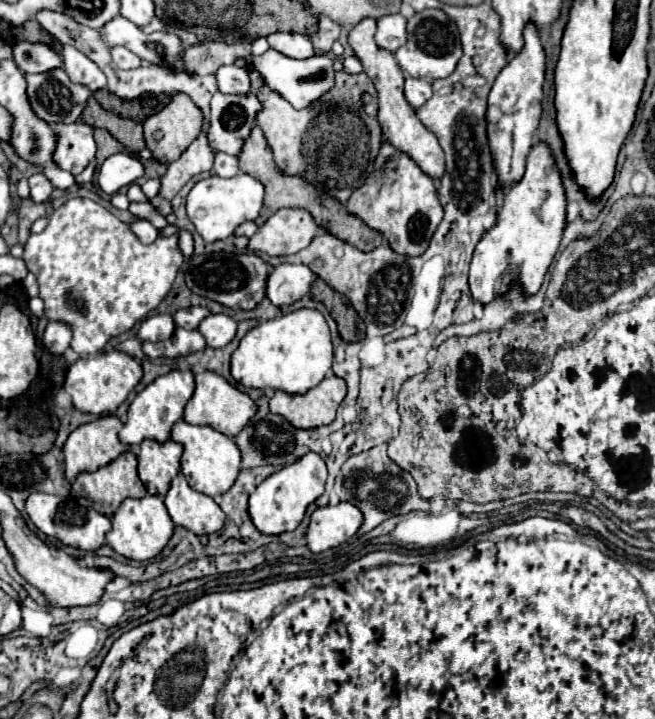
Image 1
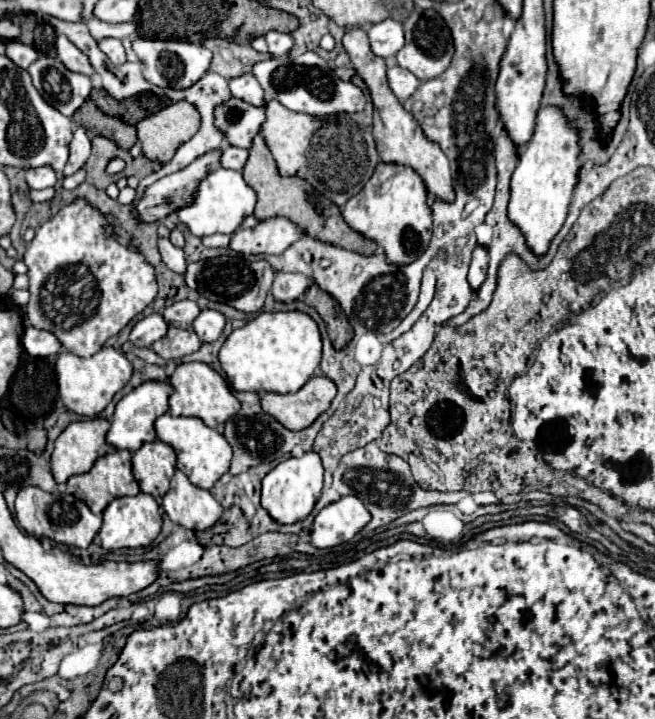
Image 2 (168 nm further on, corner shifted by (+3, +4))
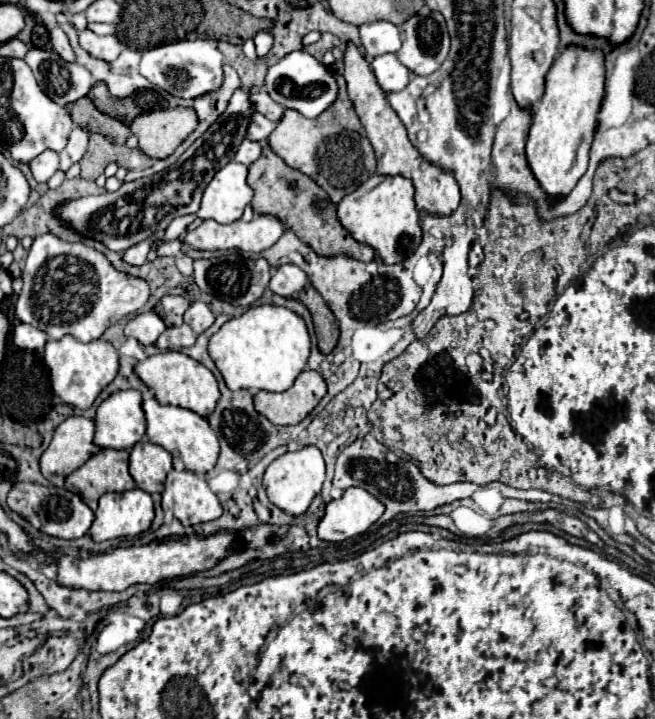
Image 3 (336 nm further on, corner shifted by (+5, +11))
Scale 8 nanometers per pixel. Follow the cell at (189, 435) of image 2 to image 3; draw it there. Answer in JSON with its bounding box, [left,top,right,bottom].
[142,398,220,476]

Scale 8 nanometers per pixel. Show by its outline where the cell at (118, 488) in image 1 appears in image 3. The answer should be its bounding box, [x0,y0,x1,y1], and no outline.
[64,450,136,510]

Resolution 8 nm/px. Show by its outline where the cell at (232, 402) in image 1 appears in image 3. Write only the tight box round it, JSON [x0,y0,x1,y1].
[134,350,220,418]

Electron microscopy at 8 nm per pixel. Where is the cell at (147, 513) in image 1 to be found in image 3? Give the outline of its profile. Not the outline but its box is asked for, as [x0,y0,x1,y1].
[90,488,154,542]

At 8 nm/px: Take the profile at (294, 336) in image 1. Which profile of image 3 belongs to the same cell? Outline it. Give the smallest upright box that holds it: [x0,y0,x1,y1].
[208,304,310,392]

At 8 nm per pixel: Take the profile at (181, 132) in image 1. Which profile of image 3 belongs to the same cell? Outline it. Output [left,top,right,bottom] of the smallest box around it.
[130,106,196,158]

